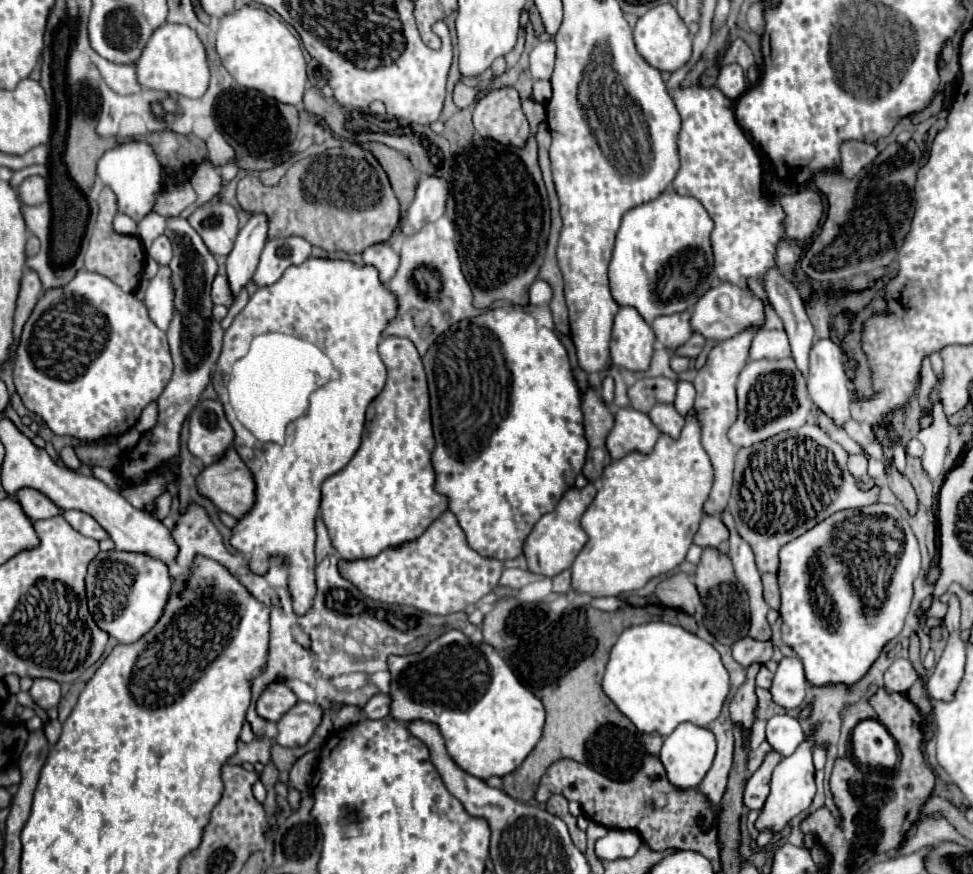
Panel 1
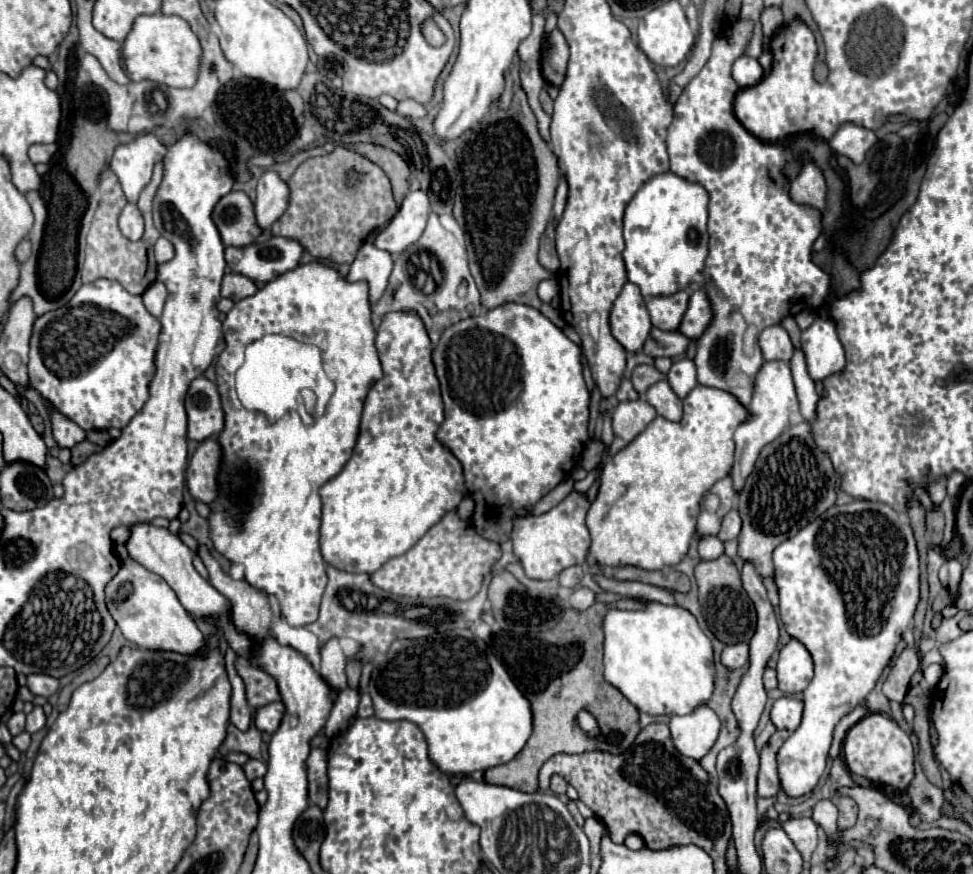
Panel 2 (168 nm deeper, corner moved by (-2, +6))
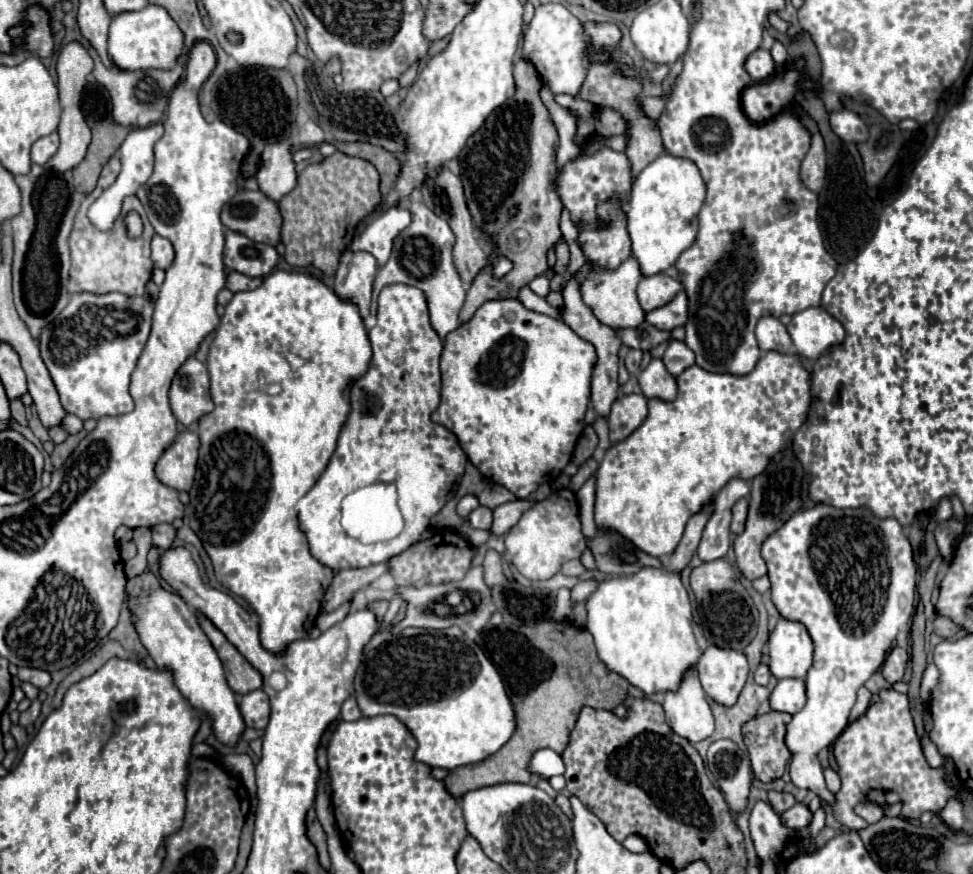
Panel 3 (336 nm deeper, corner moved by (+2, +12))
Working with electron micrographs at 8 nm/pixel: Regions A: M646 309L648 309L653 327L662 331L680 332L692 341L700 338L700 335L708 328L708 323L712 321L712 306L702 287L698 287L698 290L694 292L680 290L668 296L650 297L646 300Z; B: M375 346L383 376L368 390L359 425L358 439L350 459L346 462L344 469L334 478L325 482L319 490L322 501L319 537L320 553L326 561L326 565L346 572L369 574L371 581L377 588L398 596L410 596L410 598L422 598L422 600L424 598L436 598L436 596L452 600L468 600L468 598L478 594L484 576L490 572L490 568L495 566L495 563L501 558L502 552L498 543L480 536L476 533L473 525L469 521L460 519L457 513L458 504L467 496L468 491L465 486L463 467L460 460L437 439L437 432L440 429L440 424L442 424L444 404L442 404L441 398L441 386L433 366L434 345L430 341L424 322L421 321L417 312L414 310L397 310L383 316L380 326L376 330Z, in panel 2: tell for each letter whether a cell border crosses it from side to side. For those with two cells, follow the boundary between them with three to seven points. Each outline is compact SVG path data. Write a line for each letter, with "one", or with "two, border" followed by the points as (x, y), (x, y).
A: two, border (689, 292), (687, 306), (677, 326), (677, 330)
B: two, border (456, 509), (448, 511), (406, 551), (388, 559), (370, 575)

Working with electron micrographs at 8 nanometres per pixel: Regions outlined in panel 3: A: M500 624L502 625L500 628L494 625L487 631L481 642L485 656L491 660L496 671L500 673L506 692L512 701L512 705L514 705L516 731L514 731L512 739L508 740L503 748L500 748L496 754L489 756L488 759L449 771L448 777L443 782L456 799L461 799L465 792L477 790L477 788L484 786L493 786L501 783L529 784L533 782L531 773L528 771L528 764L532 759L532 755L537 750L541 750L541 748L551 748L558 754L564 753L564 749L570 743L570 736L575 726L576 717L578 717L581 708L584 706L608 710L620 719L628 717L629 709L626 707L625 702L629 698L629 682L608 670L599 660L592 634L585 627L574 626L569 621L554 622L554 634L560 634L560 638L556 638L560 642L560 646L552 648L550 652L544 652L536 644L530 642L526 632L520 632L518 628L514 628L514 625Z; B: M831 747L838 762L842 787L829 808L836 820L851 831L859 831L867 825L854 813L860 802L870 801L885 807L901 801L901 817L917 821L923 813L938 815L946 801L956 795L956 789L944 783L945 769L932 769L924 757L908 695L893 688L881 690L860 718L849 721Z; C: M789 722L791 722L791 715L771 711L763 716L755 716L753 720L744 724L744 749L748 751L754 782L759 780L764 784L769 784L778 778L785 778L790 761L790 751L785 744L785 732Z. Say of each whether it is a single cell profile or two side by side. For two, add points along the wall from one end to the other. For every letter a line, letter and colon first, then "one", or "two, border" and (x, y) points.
A: one
B: one
C: one

